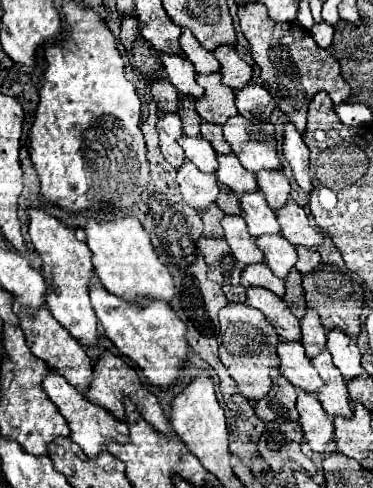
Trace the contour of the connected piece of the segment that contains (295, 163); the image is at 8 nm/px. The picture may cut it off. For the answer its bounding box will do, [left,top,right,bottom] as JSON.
[282,122,312,192]

